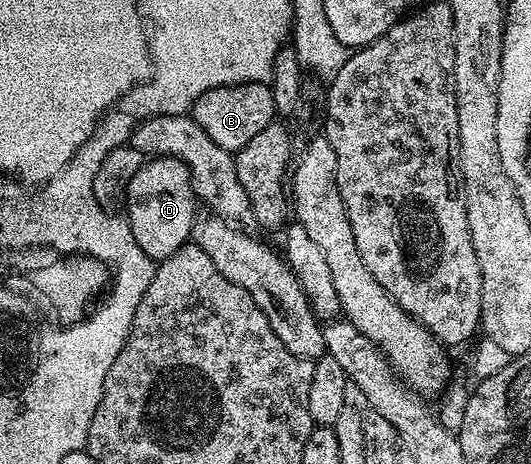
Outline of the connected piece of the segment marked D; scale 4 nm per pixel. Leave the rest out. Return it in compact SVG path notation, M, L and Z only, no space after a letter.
M150 158L132 176L124 197L125 217L136 236L136 244L148 257L161 260L172 256L191 241L196 221L196 199L190 183L190 169L178 158Z

